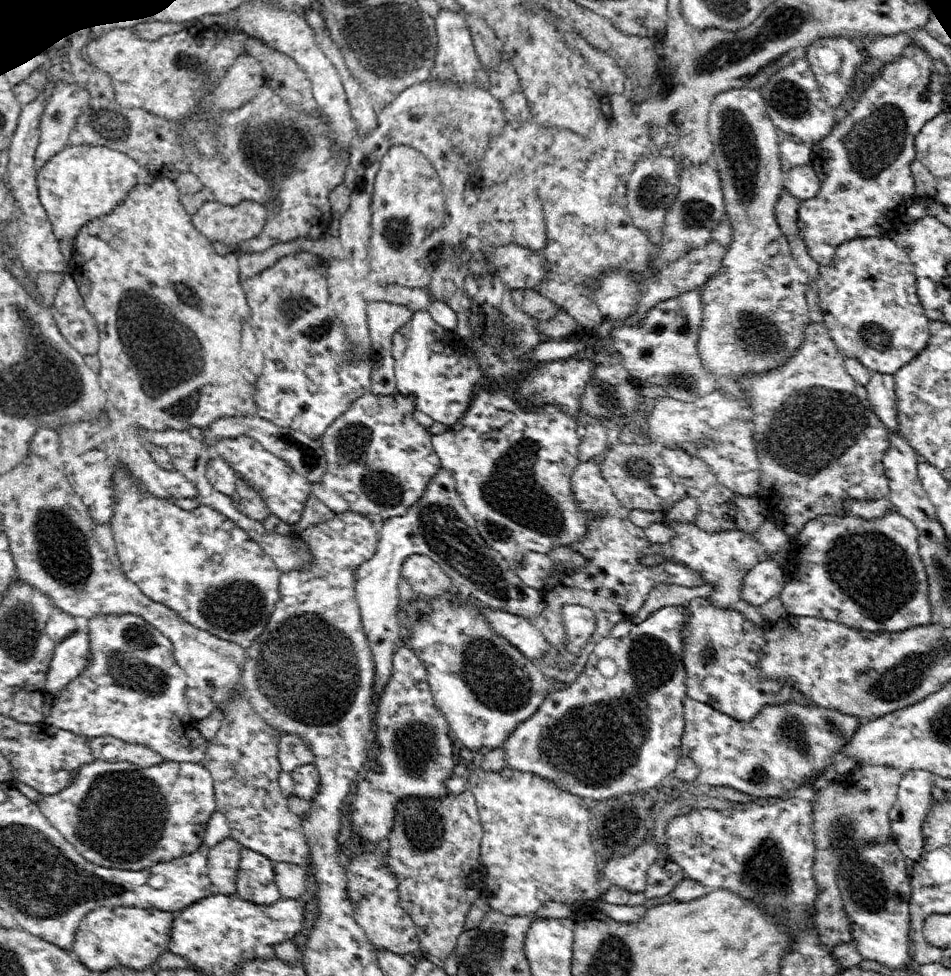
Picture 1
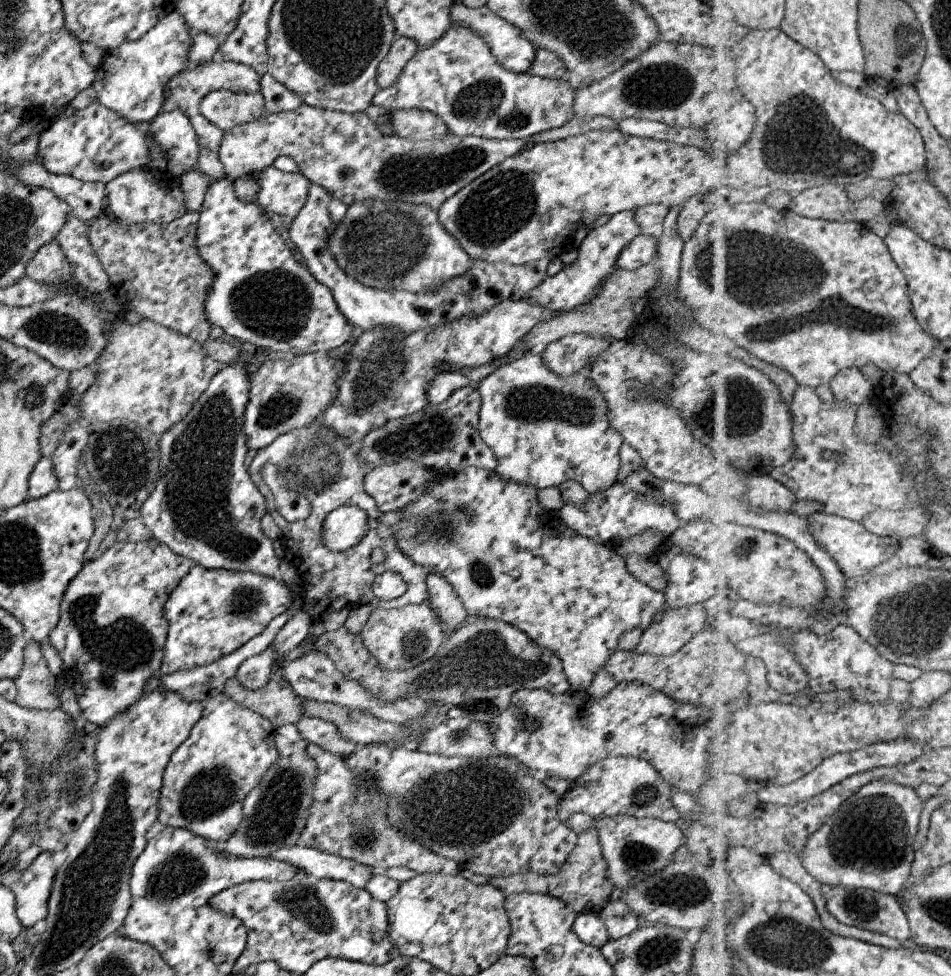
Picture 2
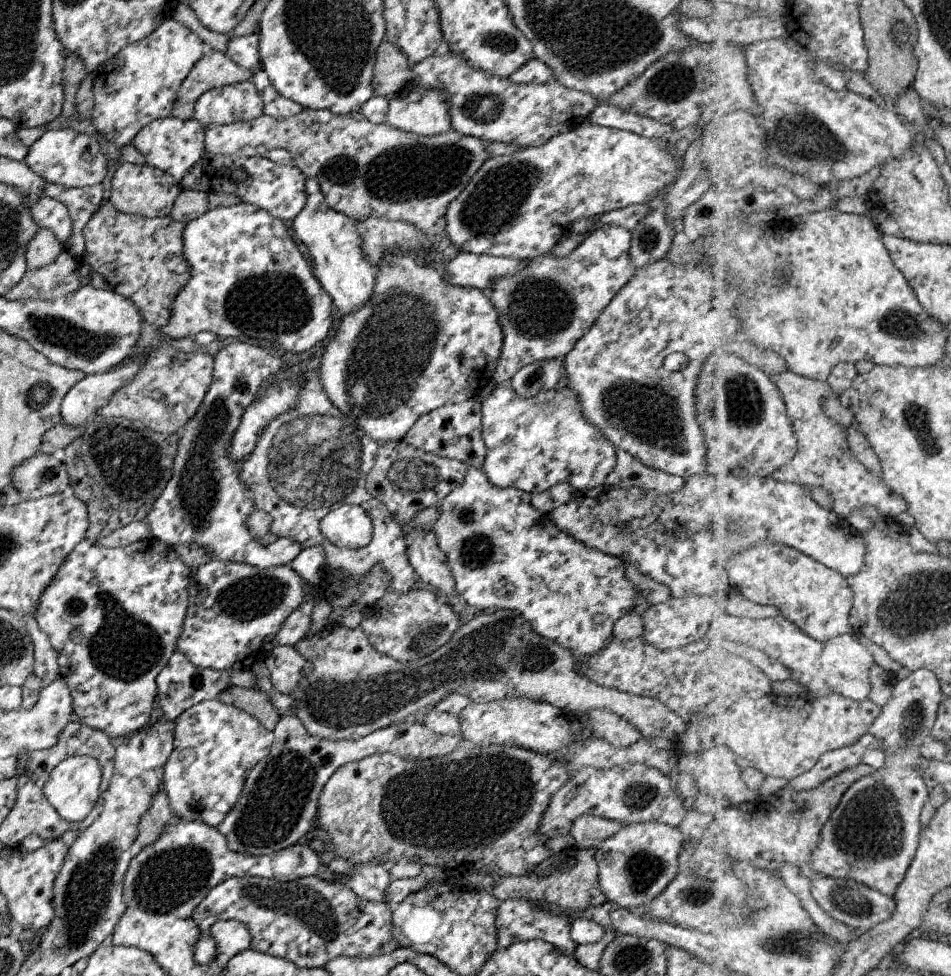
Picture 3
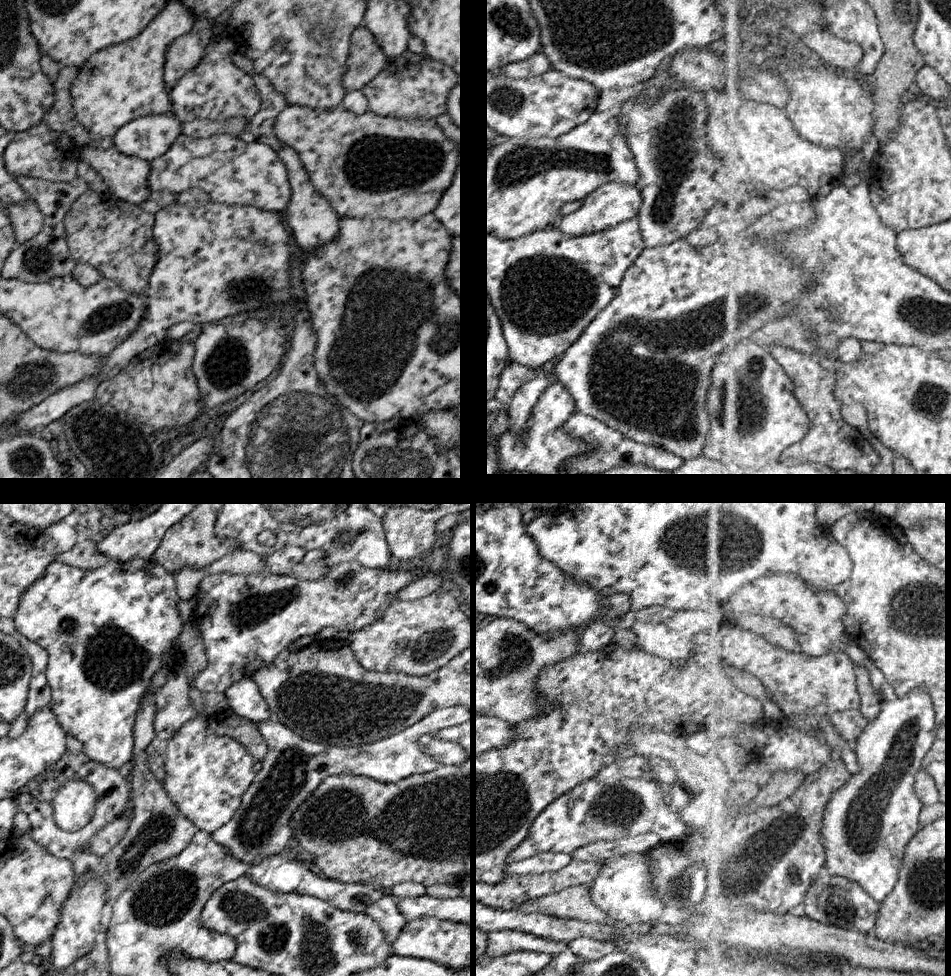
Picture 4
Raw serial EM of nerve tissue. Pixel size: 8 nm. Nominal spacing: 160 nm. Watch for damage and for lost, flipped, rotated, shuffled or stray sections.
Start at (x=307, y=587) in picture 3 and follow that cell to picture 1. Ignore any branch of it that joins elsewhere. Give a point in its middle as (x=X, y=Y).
(x=721, y=651)

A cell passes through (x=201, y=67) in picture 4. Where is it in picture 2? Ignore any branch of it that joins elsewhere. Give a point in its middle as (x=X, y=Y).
(x=225, y=110)

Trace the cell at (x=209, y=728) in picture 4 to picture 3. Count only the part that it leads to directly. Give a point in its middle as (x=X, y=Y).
(x=255, y=703)

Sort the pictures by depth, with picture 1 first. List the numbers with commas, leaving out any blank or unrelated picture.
1, 2, 3, 4

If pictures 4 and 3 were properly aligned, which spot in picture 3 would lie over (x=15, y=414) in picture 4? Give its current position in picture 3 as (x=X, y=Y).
(x=31, y=425)

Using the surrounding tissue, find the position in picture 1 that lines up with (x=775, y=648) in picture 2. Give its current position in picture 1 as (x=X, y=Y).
(x=473, y=148)

